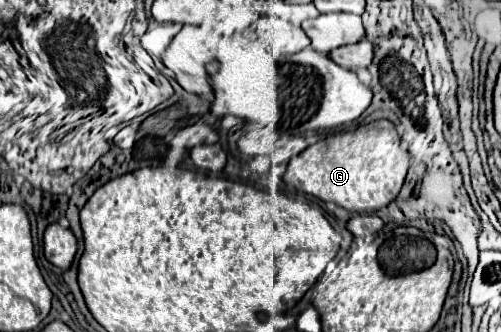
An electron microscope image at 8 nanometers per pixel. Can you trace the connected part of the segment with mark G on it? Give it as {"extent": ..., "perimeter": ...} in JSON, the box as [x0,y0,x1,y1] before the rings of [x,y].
{"extent":[283,121,409,213],"perimeter":[[[373,121],[353,131],[335,133],[309,145],[287,163],[283,181],[321,201],[331,201],[353,213],[371,213],[387,207],[405,181],[409,153],[401,149],[399,135],[391,121]]]}

